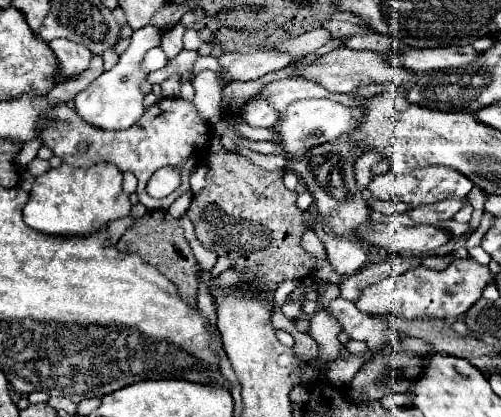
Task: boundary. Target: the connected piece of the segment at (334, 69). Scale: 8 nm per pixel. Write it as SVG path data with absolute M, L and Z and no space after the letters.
M341 46L333 52L327 52L323 56L319 56L315 62L311 64L291 64L291 68L297 70L299 76L313 80L317 84L321 84L323 88L327 88L329 92L341 92L341 94L355 94L359 86L365 84L385 84L385 82L399 82L399 84L409 84L411 80L417 78L417 74L409 72L409 70L399 70L393 68L383 56L379 56L377 52L369 52L369 50L353 50L347 46Z

